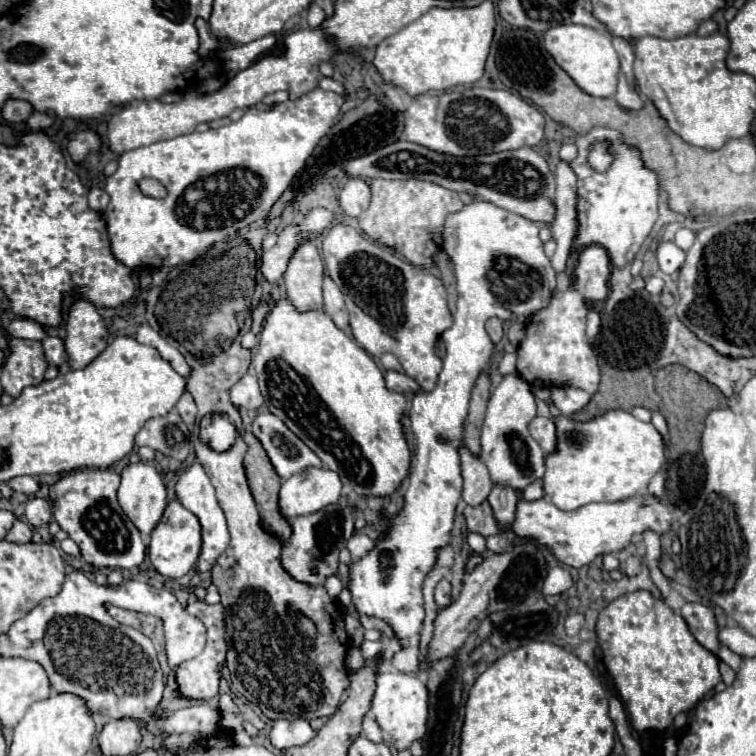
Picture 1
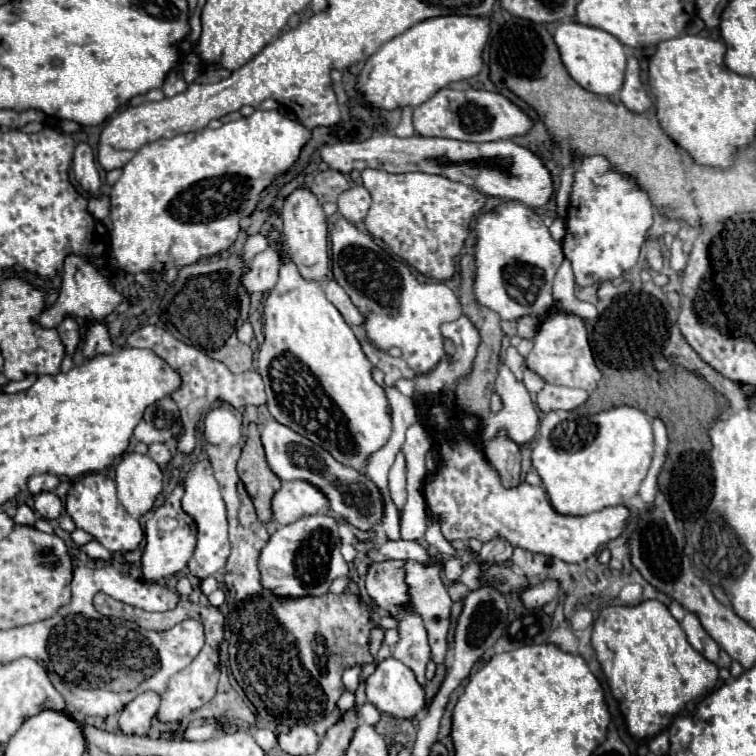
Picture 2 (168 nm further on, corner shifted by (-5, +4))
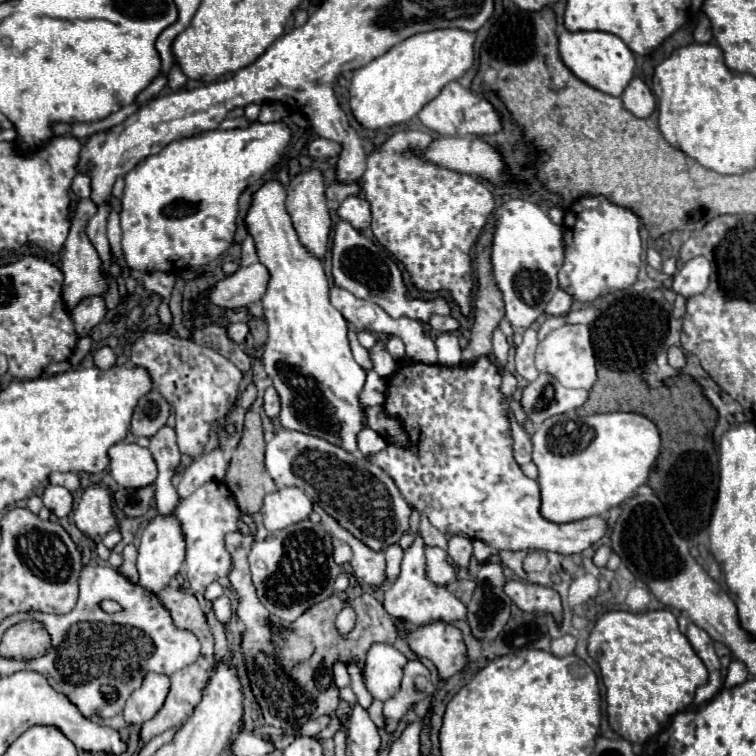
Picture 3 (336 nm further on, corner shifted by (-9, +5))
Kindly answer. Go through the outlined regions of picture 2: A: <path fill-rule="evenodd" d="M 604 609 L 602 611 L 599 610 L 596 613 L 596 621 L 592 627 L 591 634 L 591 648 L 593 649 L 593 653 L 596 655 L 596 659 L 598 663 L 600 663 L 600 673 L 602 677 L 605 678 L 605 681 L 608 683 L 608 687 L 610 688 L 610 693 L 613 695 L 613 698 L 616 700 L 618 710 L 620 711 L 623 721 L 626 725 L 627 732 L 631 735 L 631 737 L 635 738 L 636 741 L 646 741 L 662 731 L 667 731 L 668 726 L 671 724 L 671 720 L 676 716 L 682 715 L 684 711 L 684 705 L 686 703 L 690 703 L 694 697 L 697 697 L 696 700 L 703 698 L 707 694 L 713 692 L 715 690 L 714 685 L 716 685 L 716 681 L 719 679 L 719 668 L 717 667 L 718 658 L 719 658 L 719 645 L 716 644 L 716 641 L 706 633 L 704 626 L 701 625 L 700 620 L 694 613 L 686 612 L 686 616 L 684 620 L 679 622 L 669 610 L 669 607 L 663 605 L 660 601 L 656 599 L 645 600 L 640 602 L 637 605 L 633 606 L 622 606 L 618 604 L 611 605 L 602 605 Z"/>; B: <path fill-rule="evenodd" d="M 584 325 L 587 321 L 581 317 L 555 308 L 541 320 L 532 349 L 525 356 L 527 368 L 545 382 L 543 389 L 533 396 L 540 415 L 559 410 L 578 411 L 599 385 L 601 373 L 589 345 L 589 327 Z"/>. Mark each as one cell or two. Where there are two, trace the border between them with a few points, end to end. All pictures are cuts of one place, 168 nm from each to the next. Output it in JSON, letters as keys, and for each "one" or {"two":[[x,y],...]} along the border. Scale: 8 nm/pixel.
{"A":{"two":[[681,622],[680,626],[687,642],[710,662],[716,664]]},"B":{"two":[[545,383],[550,382],[552,384],[581,388],[589,393]]}}

